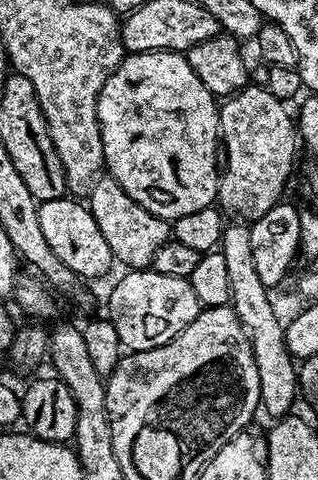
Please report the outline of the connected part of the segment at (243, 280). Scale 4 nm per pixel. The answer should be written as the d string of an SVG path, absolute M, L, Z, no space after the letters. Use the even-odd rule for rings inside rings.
M234 221L223 230L220 250L228 268L230 286L229 306L241 321L247 337L250 338L252 353L256 357L256 373L260 373L260 407L273 417L291 414L294 398L300 395L298 367L296 360L286 348L286 333L283 320L278 320L278 311L270 300L271 292L256 274L256 260L252 258L252 237L245 222Z

